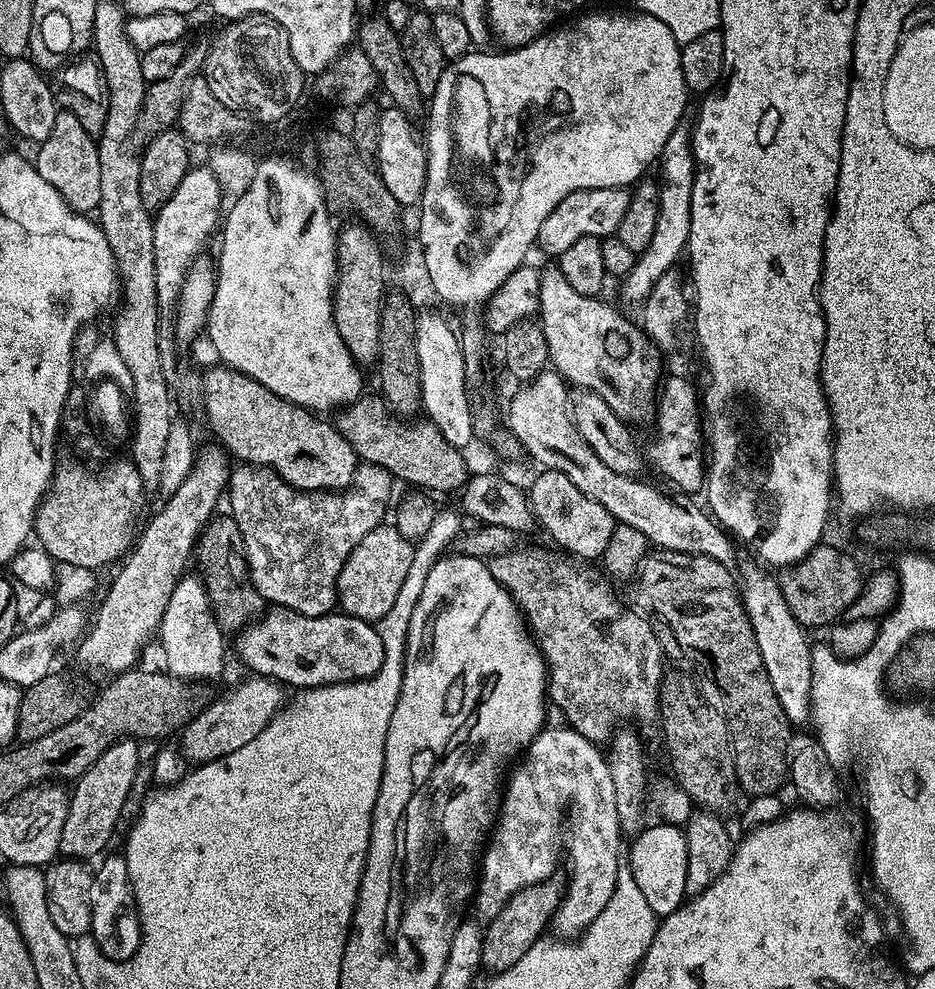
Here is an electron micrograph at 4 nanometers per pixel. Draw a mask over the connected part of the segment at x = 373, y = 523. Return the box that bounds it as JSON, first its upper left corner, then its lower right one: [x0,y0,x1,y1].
[242,463,393,616]

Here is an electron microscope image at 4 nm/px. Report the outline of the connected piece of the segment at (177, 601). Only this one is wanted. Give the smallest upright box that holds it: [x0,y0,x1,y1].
[158,577,225,682]

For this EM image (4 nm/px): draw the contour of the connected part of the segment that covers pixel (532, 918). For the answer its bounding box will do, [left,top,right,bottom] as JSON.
[481,880,562,973]

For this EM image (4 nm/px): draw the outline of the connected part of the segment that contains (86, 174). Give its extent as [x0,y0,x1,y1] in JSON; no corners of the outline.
[34,111,101,214]

